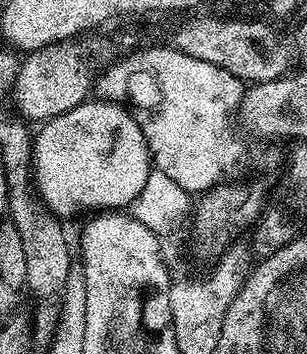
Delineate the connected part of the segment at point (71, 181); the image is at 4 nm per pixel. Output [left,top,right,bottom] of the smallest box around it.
[33,99,151,219]

